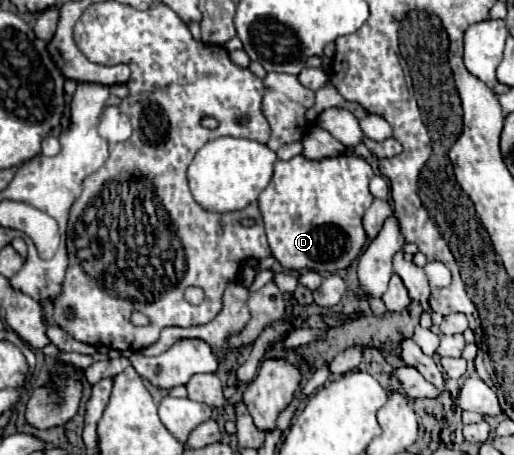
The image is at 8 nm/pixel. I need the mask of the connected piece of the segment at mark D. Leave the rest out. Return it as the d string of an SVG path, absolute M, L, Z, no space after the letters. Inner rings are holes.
M297 155L289 161L277 161L271 183L259 195L259 209L265 221L265 233L273 257L285 269L313 269L313 271L339 271L347 269L367 243L361 217L373 202L369 182L375 175L371 165L357 155L339 155L321 161L305 159Z

